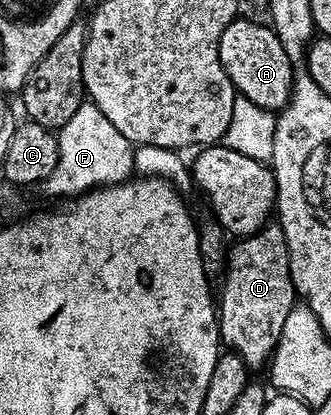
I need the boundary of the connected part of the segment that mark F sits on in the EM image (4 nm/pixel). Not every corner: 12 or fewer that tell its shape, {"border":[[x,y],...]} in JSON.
{"border":[[90,100],[57,131],[39,189],[74,197],[121,184],[134,145]]}

